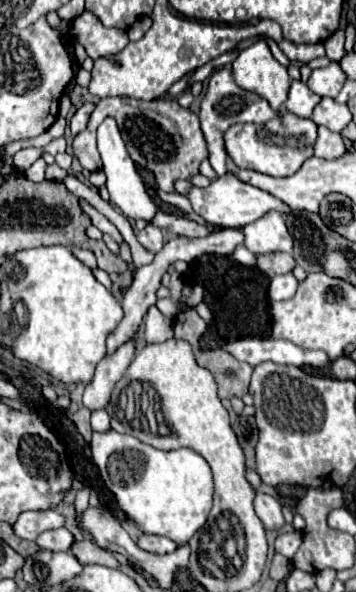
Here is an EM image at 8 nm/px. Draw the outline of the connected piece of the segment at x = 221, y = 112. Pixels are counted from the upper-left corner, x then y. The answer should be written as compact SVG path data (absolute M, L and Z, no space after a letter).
M220 68L220 70L214 70L214 72L210 74L208 88L206 88L206 92L204 92L198 118L200 118L202 134L204 134L204 138L206 138L210 166L216 170L218 176L224 176L224 174L226 174L226 160L228 160L228 154L226 154L226 150L224 150L224 134L226 134L226 130L228 130L230 126L238 124L238 122L264 124L264 122L268 122L268 120L274 118L274 116L276 116L276 110L272 110L270 104L268 104L262 96L252 94L252 92L246 92L246 90L242 90L242 88L234 82L234 76L232 76L232 70L230 70L230 68Z

